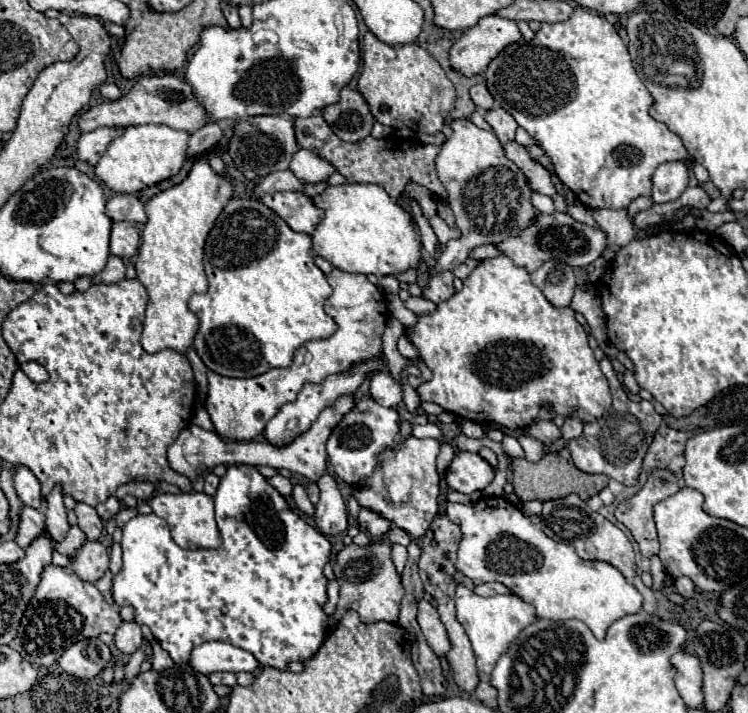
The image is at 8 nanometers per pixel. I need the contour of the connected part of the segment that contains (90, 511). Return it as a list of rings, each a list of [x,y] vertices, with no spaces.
[[[78,503],[74,511],[76,511],[76,517],[78,517],[78,527],[86,533],[86,539],[98,541],[104,525],[102,525],[102,519],[98,517],[96,509],[86,505],[86,503]]]

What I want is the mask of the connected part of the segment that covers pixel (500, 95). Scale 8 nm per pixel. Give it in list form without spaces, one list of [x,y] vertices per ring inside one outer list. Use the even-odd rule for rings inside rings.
[[[576,7],[566,21],[542,23],[542,29],[532,41],[508,45],[488,65],[484,77],[490,93],[500,105],[520,127],[534,135],[540,141],[540,147],[552,157],[560,181],[590,209],[626,209],[632,199],[640,195],[650,197],[652,173],[656,167],[666,161],[684,161],[688,157],[682,139],[664,123],[650,117],[648,109],[654,105],[654,99],[636,75],[628,47],[620,39],[616,27],[596,11]]]

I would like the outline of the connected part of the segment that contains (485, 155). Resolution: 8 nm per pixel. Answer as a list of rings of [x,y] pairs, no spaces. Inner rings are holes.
[[[468,119],[452,121],[452,137],[442,145],[436,157],[438,177],[448,191],[448,203],[460,229],[458,239],[450,239],[446,249],[436,259],[432,273],[454,271],[464,263],[472,249],[480,245],[498,245],[508,237],[518,237],[524,229],[536,223],[538,211],[530,203],[532,189],[526,175],[514,165],[492,131],[476,127]]]

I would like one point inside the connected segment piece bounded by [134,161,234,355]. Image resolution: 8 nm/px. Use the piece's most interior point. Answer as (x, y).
(169, 264)

